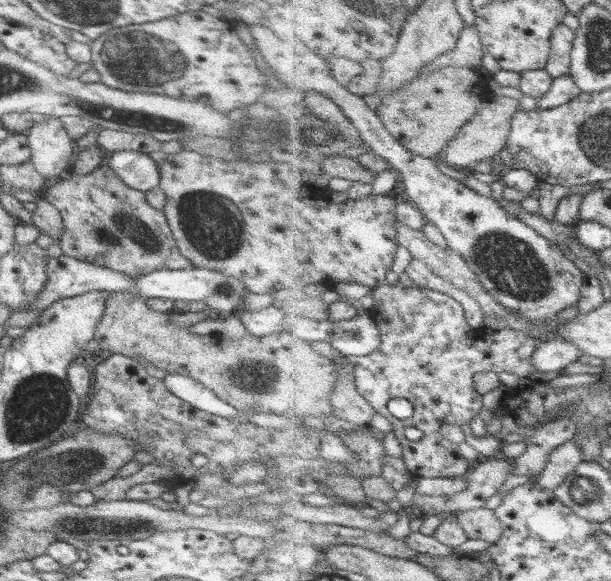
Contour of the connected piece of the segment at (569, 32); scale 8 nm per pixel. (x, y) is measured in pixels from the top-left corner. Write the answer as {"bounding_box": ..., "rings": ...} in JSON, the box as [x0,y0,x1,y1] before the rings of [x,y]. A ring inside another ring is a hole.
{"bounding_box":[546,24,576,78],"rings":[[[562,24],[552,31],[551,53],[546,70],[555,78],[569,75],[576,32]]]}

